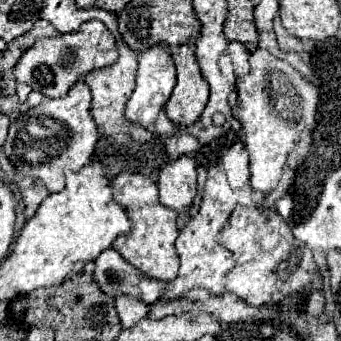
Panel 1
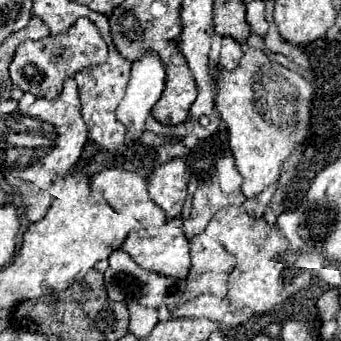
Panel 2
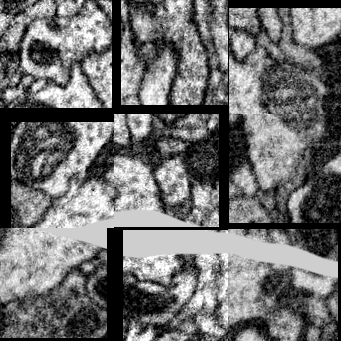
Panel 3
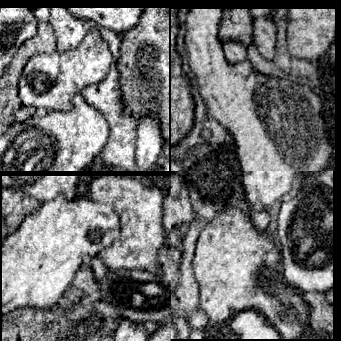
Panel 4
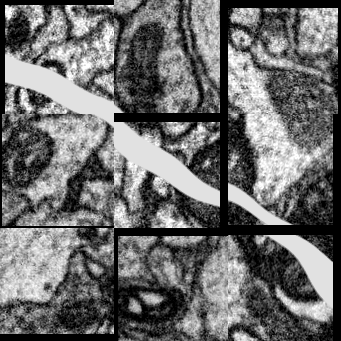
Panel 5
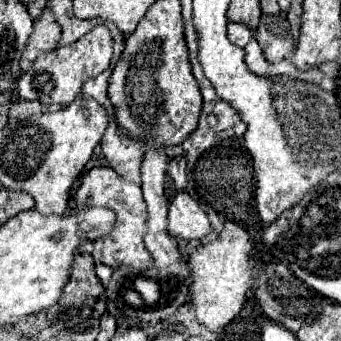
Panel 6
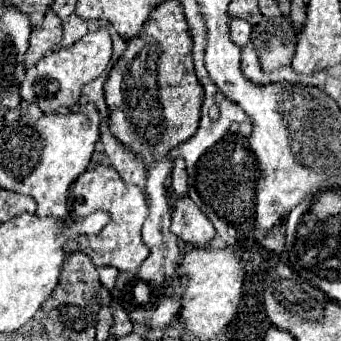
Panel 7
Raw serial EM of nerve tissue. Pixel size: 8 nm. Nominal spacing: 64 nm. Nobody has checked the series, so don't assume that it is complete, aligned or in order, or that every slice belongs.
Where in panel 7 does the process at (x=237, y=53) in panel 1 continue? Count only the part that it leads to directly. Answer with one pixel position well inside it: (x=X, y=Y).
(x=241, y=29)

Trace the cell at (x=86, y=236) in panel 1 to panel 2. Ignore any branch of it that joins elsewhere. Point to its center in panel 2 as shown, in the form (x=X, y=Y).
(x=89, y=225)

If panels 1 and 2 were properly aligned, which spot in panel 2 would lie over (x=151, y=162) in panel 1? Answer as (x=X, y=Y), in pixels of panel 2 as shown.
(x=141, y=160)

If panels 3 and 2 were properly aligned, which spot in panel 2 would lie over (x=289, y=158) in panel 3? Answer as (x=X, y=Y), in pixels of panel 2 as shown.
(x=277, y=173)

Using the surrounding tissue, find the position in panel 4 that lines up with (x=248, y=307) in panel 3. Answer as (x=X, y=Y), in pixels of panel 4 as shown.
(x=243, y=296)

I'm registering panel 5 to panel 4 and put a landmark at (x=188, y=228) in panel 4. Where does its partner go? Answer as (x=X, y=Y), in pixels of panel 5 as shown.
(x=198, y=245)

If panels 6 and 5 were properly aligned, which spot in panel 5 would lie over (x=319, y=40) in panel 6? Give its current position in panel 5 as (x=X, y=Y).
(x=318, y=43)

